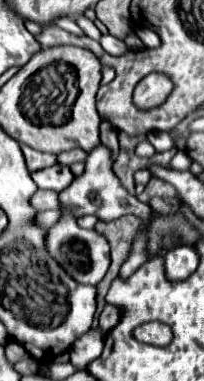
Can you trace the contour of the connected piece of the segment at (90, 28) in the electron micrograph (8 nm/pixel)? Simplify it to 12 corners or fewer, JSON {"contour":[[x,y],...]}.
{"contour":[[78,16],[76,24],[86,36],[98,40],[102,34],[86,16]]}

